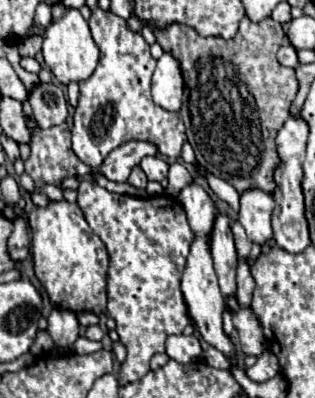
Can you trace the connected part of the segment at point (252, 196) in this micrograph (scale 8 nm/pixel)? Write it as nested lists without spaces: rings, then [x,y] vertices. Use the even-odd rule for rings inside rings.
[[[251,187],[241,193],[239,203],[241,205],[237,221],[245,227],[249,239],[259,245],[269,241],[273,237],[271,233],[271,211],[275,207],[273,197],[257,187]]]

